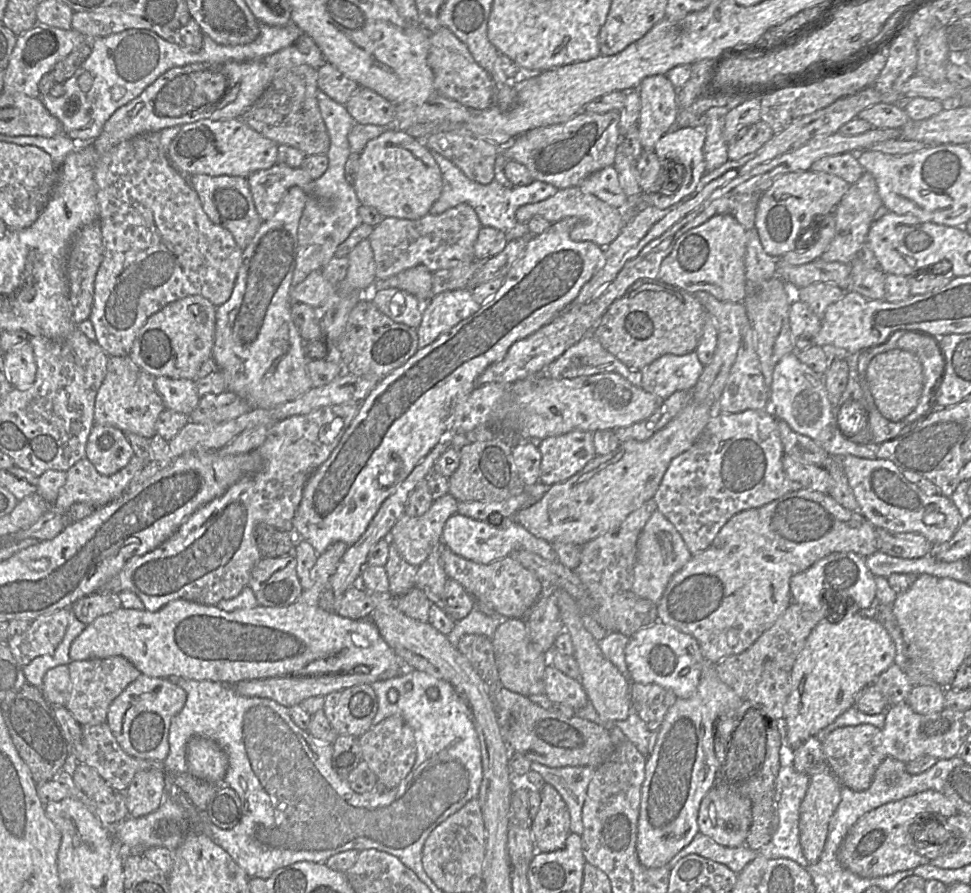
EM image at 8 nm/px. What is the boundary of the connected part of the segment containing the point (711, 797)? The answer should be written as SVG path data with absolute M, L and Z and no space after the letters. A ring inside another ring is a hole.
M713 787L701 801L697 821L699 831L718 844L739 847L745 845L751 826L752 803L746 797L733 792L721 792L717 787Z

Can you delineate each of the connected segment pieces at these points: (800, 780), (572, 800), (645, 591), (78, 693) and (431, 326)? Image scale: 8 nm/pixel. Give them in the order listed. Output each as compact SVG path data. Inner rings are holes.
M782 766L777 777L778 797L776 801L777 825L772 838L759 852L759 855L767 859L789 858L799 865L808 868L809 862L805 858L800 842L800 806L806 795L810 783L810 776L797 772L793 766ZM781 783L781 791L780 791Z
M532 762L530 770L538 772L547 784L559 792L570 813L570 831L582 835L584 832L582 810L596 768L590 766L551 768Z
M656 509L638 537L633 592L658 604L672 576L691 557L692 554L674 525Z
M122 656L71 661L68 668L71 685L70 696L65 706L81 726L106 722L112 701L141 674L129 660Z
M471 289L445 291L431 297L424 303L422 320L416 329L418 348L428 346L479 308L480 305L472 297Z

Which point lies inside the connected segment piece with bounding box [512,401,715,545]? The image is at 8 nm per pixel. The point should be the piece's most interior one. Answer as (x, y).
(599, 497)

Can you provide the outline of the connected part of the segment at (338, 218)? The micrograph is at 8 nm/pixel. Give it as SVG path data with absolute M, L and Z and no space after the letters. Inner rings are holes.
M319 88L317 90L317 101L321 116L330 137L330 146L326 153L328 157L328 168L321 177L314 180L313 195L308 196L299 221L297 230L297 255L292 275L292 287L302 282L311 272L315 270L321 271L321 269L335 256L335 251L338 246L348 238L357 226L361 224L361 218L358 213L358 208L360 206L359 199L353 185L349 184L345 178L345 164L351 153L348 136L355 122L347 111L345 105L334 101Z

